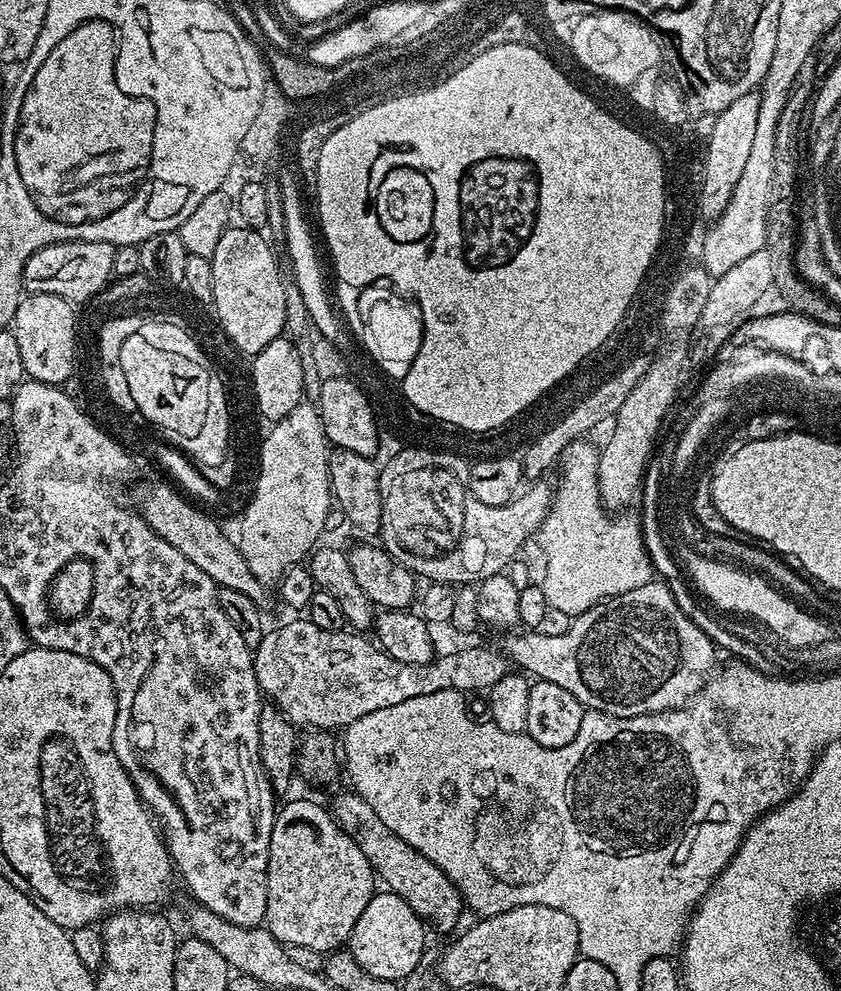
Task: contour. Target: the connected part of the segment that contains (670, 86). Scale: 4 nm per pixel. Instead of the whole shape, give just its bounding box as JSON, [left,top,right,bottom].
[585,4,702,126]

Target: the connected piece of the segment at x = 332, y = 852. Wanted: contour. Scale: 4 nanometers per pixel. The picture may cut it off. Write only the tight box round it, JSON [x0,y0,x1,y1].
[264,800,378,954]

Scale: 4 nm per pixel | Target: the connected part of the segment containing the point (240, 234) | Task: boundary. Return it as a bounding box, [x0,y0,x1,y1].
[210,226,286,354]

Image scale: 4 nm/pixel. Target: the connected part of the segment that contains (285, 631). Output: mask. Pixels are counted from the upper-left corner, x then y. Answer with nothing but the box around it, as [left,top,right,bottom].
[254,618,510,730]

